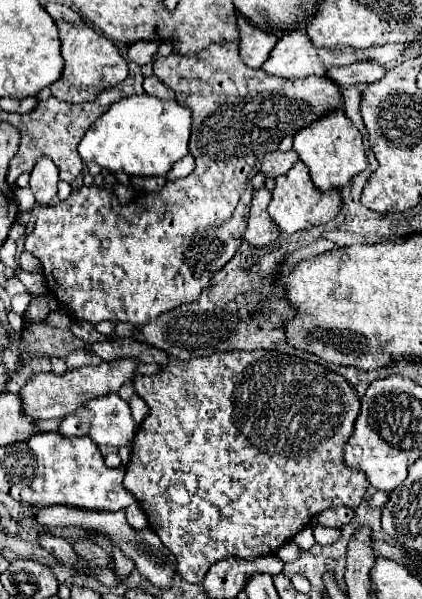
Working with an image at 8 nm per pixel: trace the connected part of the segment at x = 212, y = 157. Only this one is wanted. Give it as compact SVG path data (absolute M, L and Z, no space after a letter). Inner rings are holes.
M224 41L224 43L218 43L218 45L210 45L210 47L194 53L194 55L178 55L178 53L174 55L172 53L168 57L160 57L158 61L154 61L152 69L154 69L154 75L160 81L164 81L168 87L172 87L176 91L176 99L182 105L186 105L186 107L192 109L190 153L194 155L194 161L196 161L194 171L188 177L180 179L180 181L166 181L166 185L160 191L139 194L131 202L126 203L126 205L120 205L118 199L116 199L116 195L110 193L110 191L106 191L104 187L98 187L98 185L86 187L86 185L82 185L78 191L72 191L66 201L58 201L56 205L50 205L50 207L36 205L32 209L32 229L26 233L26 243L24 243L26 245L26 251L30 251L34 257L38 257L50 293L56 295L56 299L60 301L60 305L66 311L72 311L76 315L76 319L80 319L80 321L90 321L90 323L100 323L100 321L112 321L112 323L116 323L116 321L128 321L128 323L144 325L146 321L152 321L154 317L158 317L164 311L170 311L170 309L174 309L178 305L184 305L184 303L190 303L190 301L198 299L200 291L208 285L208 281L212 279L212 275L234 257L234 253L238 251L238 247L244 241L242 235L246 231L246 221L248 221L248 211L250 211L250 201L252 201L252 183L248 183L248 181L252 179L254 167L256 167L256 173L260 171L258 167L260 167L260 163L264 159L264 153L266 151L276 151L278 145L280 145L280 141L286 135L294 135L300 127L304 127L304 125L312 123L314 119L326 115L330 109L342 107L340 87L336 87L326 77L280 79L280 77L268 75L262 69L250 69L242 61L242 57L240 57L238 41Z

